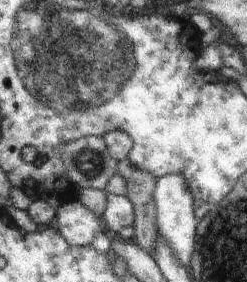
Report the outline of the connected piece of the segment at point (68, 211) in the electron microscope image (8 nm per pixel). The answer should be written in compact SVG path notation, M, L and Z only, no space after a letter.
M76 202L56 203L56 217L59 233L69 245L90 245L95 233L107 230L101 217Z

